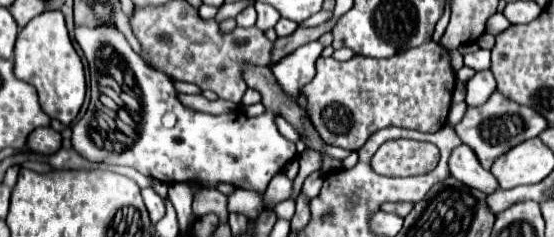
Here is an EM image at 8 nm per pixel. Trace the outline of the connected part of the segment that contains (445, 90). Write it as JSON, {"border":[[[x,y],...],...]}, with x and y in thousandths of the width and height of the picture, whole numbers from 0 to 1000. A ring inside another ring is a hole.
{"border":[[[773,173],[755,207],[740,207],[740,224],[718,224],[718,241],[704,249],[639,232],[614,266],[599,241],[578,241],[570,257],[570,325],[545,392],[556,409],[560,511],[574,570],[596,612],[646,637],[671,561],[700,527],[765,561],[798,544],[798,527],[805,527],[821,359],[812,215],[794,181]]]}

